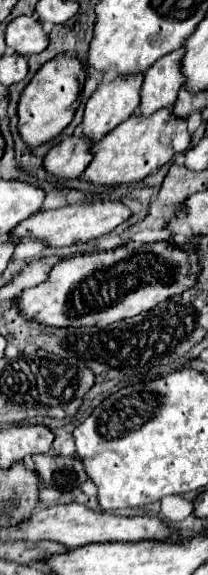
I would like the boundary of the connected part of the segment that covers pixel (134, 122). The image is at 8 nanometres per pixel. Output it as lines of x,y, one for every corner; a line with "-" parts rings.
162,107
160,111
154,111
148,117
130,115
124,123
120,123
94,143
94,159
82,173
82,179
88,179
98,185
140,181
152,171
160,169
164,163
168,163
174,153
186,151
190,147
190,139
192,135
188,133
188,121
184,117
176,117
172,113
172,107

